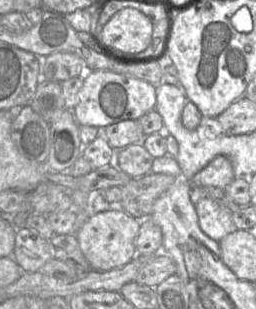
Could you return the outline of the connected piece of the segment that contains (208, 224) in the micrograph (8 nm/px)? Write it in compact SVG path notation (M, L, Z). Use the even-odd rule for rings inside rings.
M202 197L195 204L195 210L200 229L213 240L219 241L238 230L232 220L232 211L210 198Z

